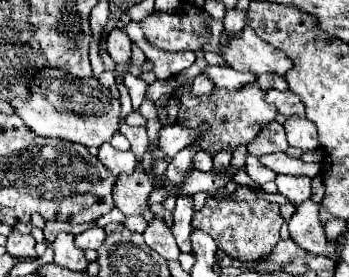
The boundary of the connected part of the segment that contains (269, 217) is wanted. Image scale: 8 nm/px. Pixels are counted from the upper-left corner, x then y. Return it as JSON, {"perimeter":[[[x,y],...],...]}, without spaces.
{"perimeter":[[[238,185],[236,191],[230,197],[224,197],[220,201],[208,199],[200,211],[194,213],[192,217],[192,229],[200,229],[208,233],[214,241],[216,247],[222,249],[226,255],[230,255],[236,261],[250,261],[250,259],[260,259],[268,257],[276,243],[280,241],[280,227],[284,219],[280,215],[278,203],[270,203],[252,191],[248,187]]]}

